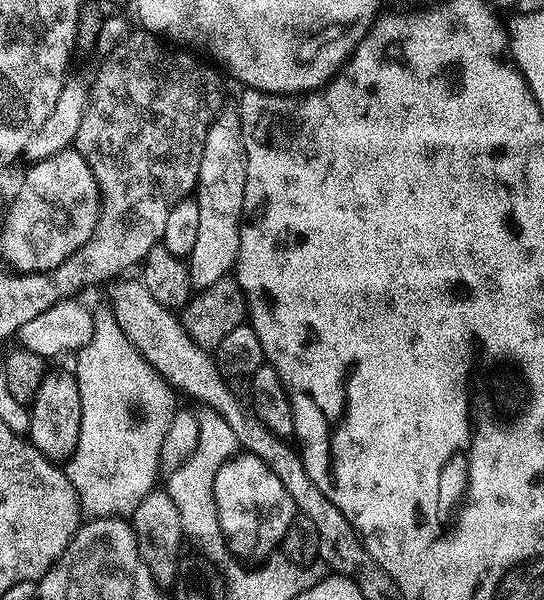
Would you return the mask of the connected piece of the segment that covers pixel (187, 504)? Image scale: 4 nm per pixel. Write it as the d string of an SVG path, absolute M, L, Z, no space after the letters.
M203 406L197 412L197 450L189 454L189 458L175 471L166 477L165 491L173 498L173 506L177 506L177 515L181 518L181 530L188 541L195 543L202 559L212 566L219 566L229 553L225 547L223 531L219 526L215 499L213 498L213 482L217 470L225 461L240 451L237 434L233 434L233 426L221 418L213 409Z

